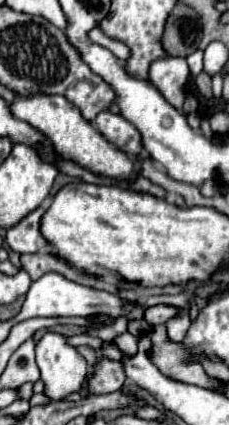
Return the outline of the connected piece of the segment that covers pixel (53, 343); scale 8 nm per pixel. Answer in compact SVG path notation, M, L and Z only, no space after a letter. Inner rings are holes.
M45 331L45 335L35 345L35 353L37 353L37 365L41 369L41 381L45 383L47 397L51 397L53 401L61 401L65 395L81 389L81 385L87 379L87 363L79 355L79 351L67 341L65 335Z

